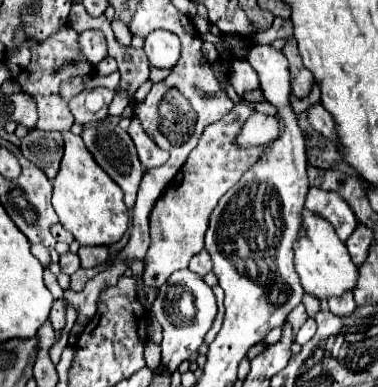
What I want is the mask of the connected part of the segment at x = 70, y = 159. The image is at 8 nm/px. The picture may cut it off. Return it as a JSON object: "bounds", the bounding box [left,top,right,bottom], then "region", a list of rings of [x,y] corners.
{"bounds":[53,131,129,245],"region":[[[65,131],[63,137],[65,155],[61,169],[53,179],[53,207],[59,215],[59,223],[75,235],[79,245],[113,245],[129,227],[129,213],[123,203],[121,187],[97,165],[81,135]]]}

